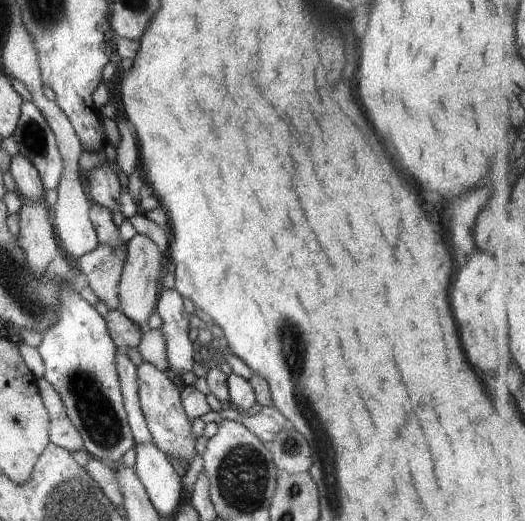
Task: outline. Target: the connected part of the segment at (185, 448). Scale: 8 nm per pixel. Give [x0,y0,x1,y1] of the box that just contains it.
[137,361,199,469]

